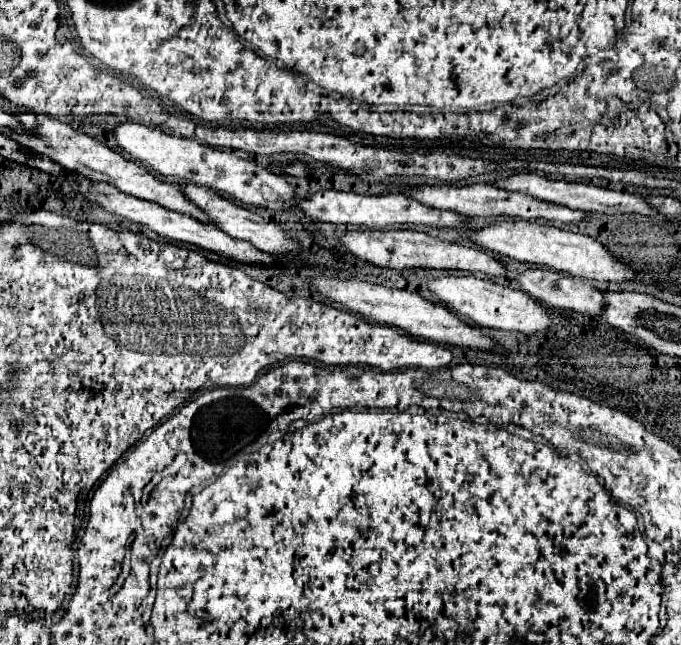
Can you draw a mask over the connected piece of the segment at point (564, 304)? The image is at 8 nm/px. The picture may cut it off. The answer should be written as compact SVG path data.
M541 266L521 270L515 280L517 280L517 284L521 286L521 290L523 290L525 294L529 294L529 296L535 298L535 300L545 302L547 306L575 310L575 312L583 312L583 314L587 314L587 316L599 316L599 314L601 314L603 296L601 296L601 292L599 292L595 286L591 286L589 282L571 278L571 276L565 276L563 272L557 272L557 270L551 270L551 268L541 268Z

